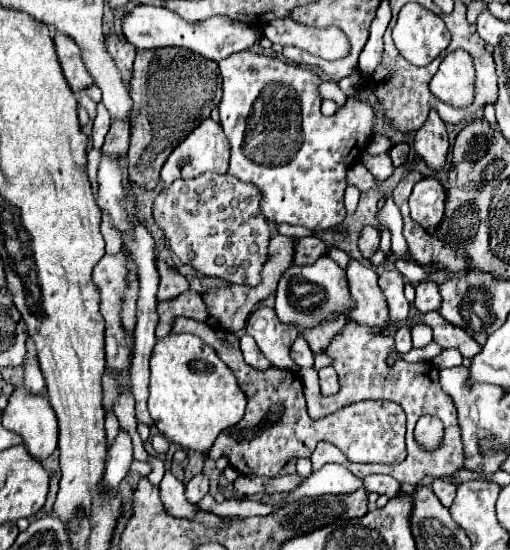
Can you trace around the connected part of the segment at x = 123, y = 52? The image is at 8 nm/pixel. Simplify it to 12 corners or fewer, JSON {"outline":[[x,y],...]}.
{"outline":[[117,35],[107,37],[123,83],[131,89],[135,47]]}

